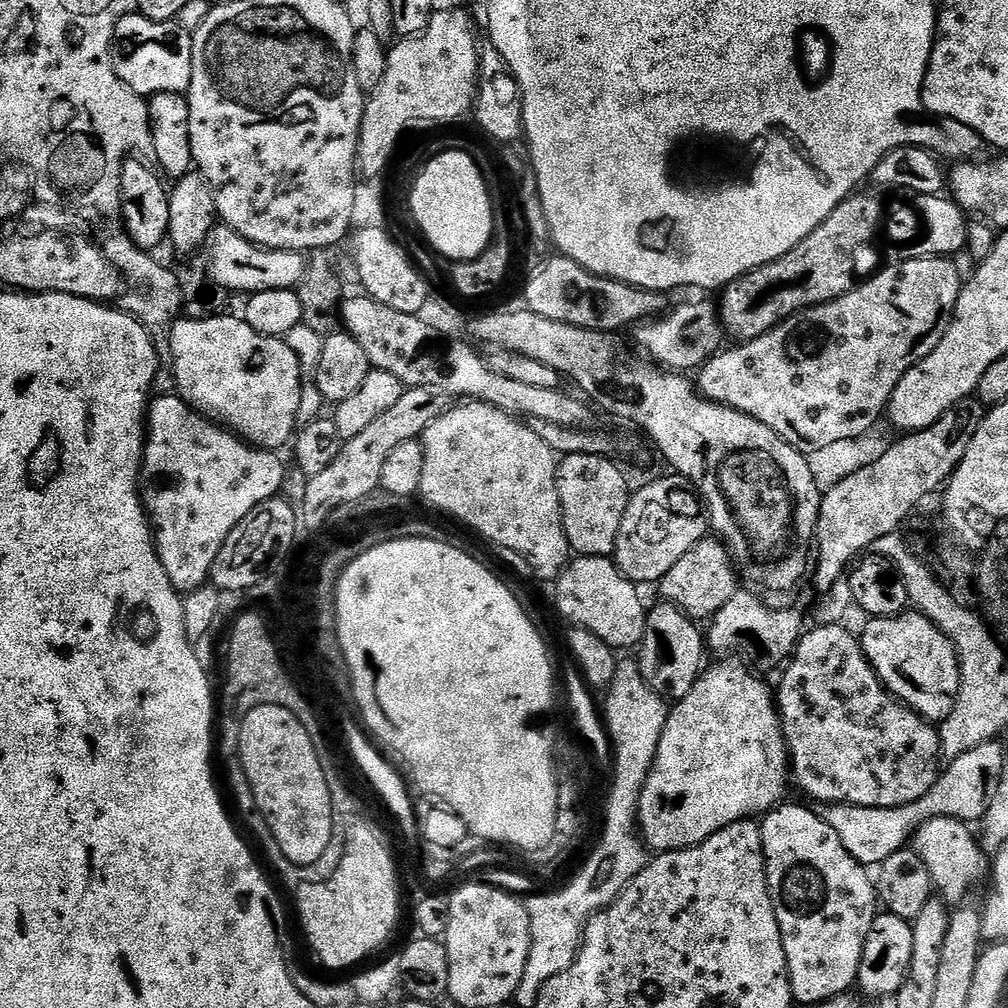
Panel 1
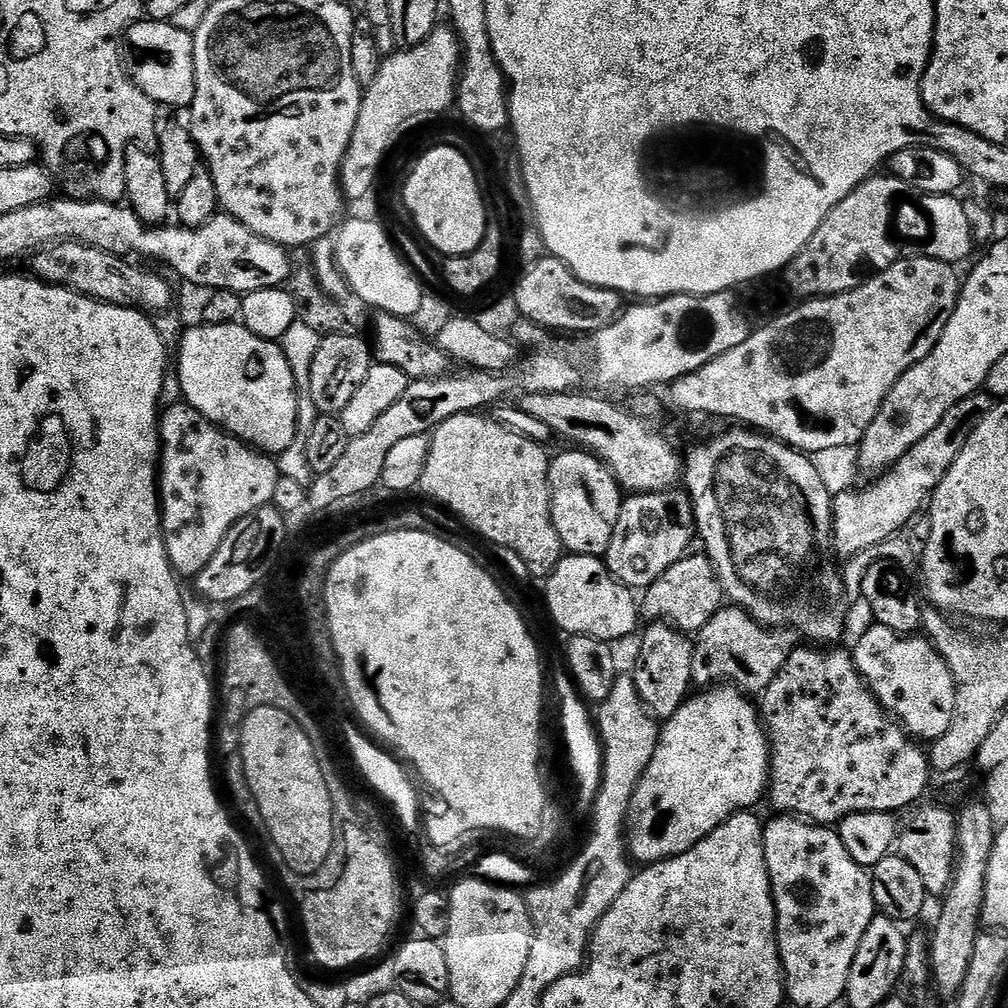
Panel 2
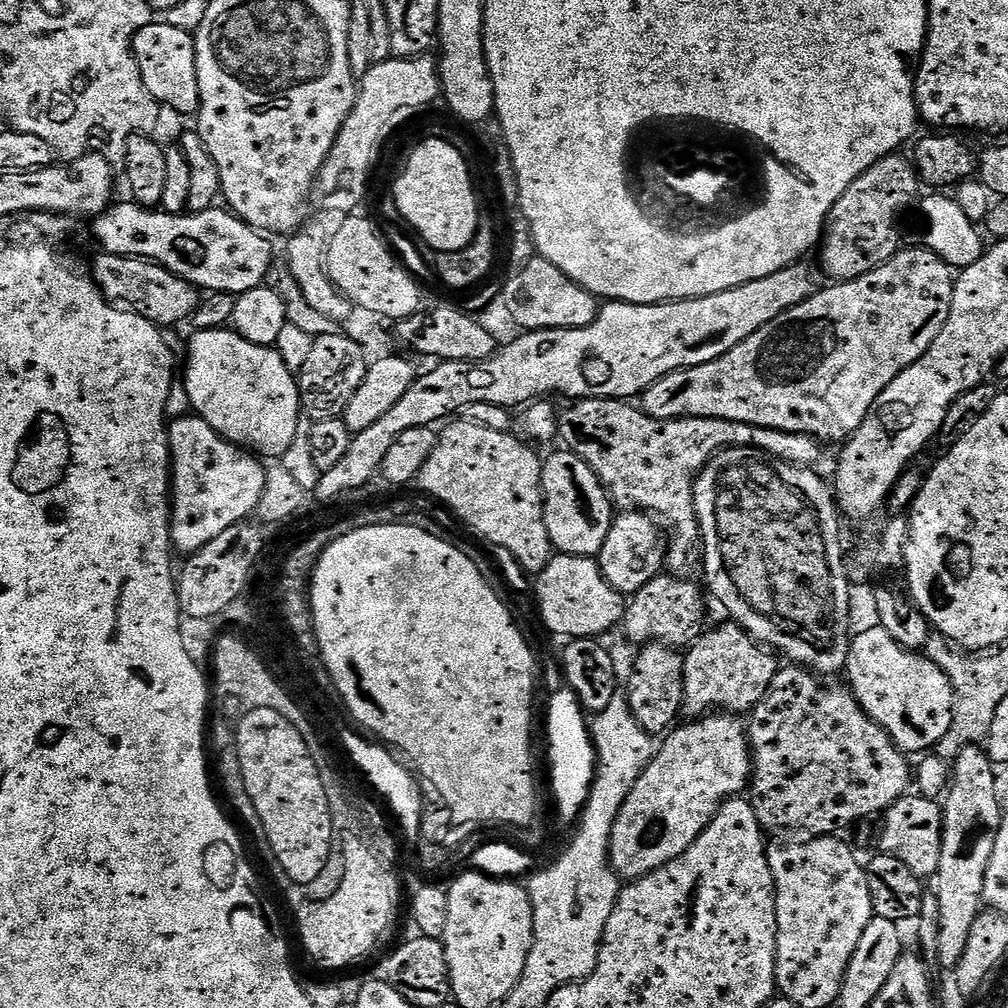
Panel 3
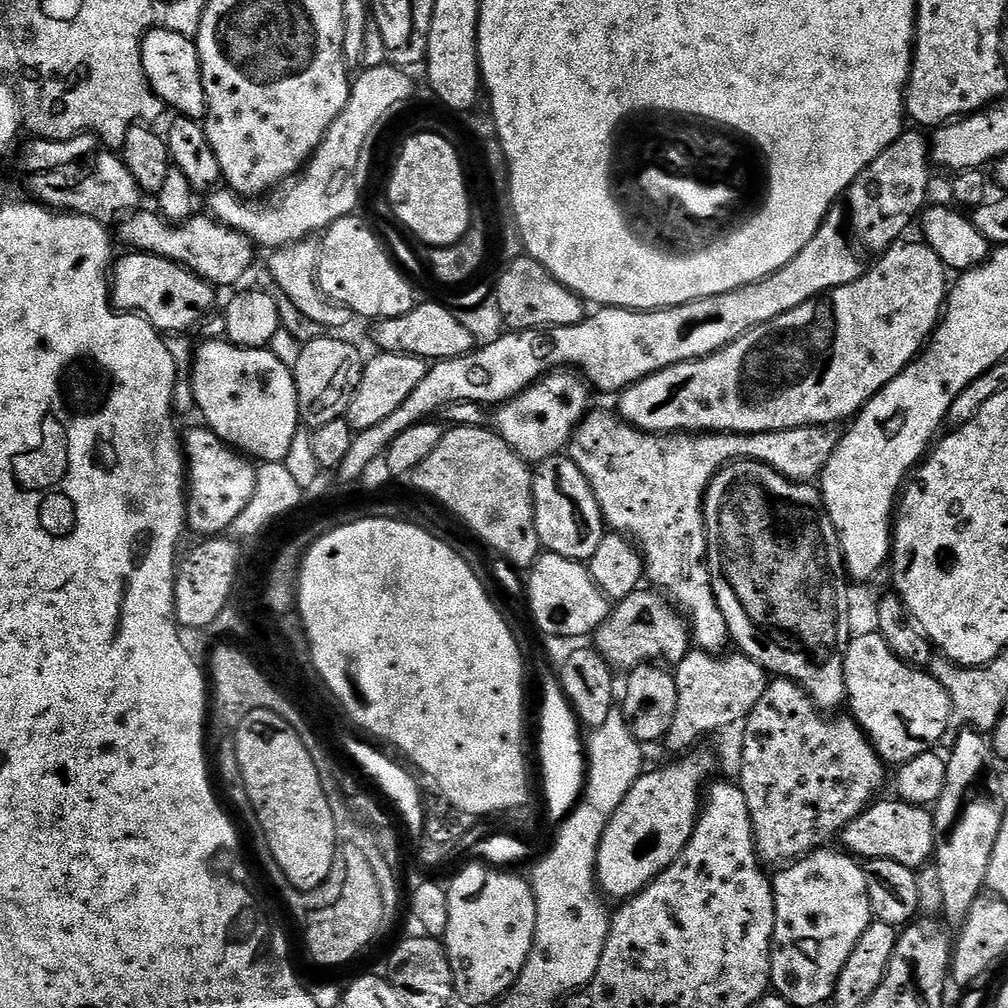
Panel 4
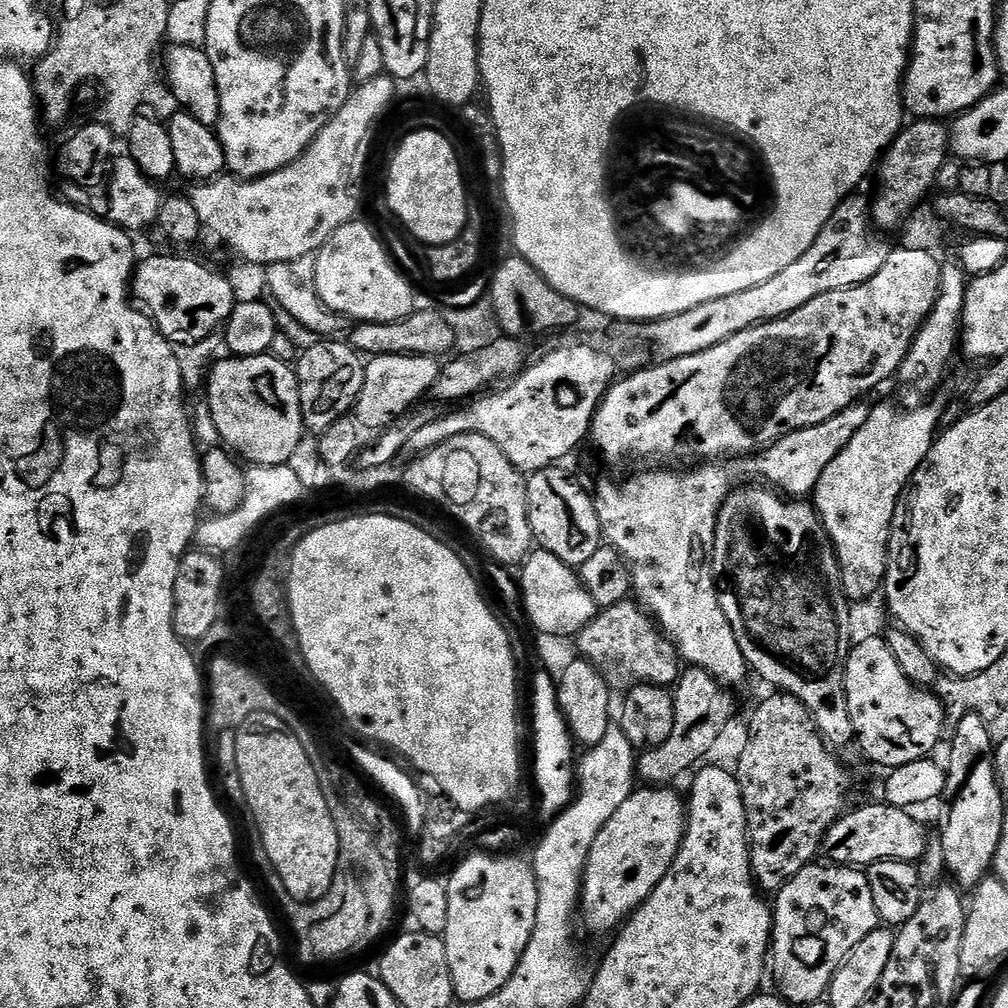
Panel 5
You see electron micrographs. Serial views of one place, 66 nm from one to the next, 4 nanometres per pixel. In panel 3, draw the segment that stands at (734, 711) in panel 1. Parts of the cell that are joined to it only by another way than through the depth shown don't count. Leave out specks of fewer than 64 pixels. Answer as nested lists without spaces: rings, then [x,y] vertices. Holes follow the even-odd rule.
[[[705,714],[688,722],[685,728],[676,726],[663,737],[664,745],[655,749],[651,764],[634,782],[622,810],[612,827],[612,844],[608,855],[616,875],[635,882],[654,870],[677,860],[704,833],[706,826],[724,807],[725,801],[739,797],[749,787],[754,775],[754,757],[750,751],[746,724],[732,714]]]

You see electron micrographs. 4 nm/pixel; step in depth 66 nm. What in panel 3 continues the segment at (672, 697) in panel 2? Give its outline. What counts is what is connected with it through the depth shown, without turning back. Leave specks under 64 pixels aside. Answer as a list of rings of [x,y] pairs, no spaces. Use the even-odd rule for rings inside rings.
[[[659,642],[645,644],[636,656],[636,669],[628,680],[626,699],[634,718],[650,734],[664,734],[681,719],[684,702],[684,658],[675,647]]]

